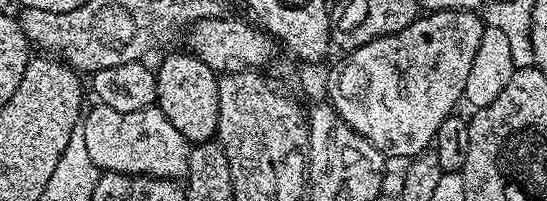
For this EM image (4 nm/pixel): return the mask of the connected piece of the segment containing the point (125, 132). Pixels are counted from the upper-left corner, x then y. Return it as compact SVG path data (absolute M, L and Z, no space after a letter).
M99 104L83 115L82 129L86 136L86 149L90 151L90 160L101 172L118 172L119 174L145 174L151 178L170 178L180 180L188 173L188 152L190 144L170 120L160 111L160 107L147 106L138 112L114 112L114 108L106 108Z

